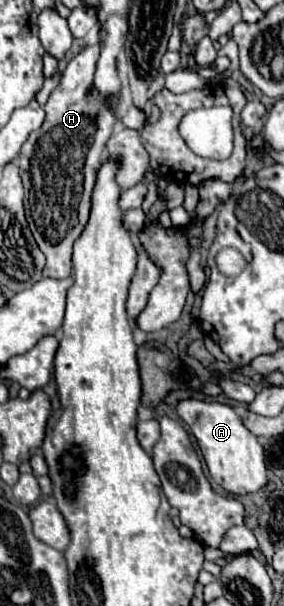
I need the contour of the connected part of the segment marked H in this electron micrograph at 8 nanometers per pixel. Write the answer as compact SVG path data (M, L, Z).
M100 43L82 49L64 69L62 79L58 87L52 91L48 103L44 105L46 119L38 131L34 131L28 141L22 145L20 157L18 157L18 167L24 183L24 207L26 207L26 219L30 225L30 231L40 247L40 251L46 255L46 267L44 267L44 277L54 277L54 279L66 279L72 275L72 245L80 237L82 229L88 223L90 215L90 195L94 189L96 181L96 171L100 167L100 161L104 159L104 147L106 141L120 119L118 113L114 113L108 105L106 99L98 93L92 91L92 81L94 81L94 71L96 71L96 61L100 55Z

